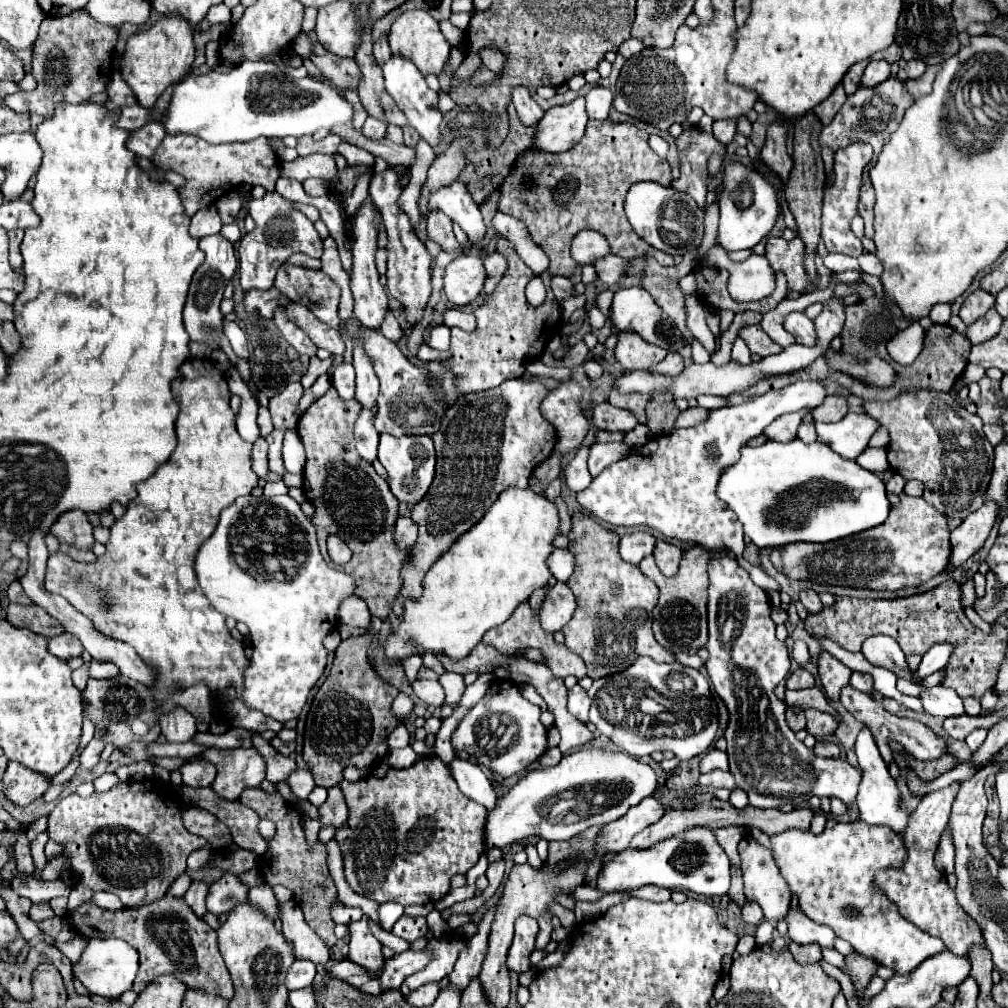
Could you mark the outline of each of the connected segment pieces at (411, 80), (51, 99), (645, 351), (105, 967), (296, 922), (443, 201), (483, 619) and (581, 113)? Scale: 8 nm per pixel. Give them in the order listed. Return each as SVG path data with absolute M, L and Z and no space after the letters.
M391 57L383 65L383 77L385 77L385 91L393 97L393 101L397 103L397 107L401 107L401 111L405 111L405 117L409 119L409 125L431 147L435 147L441 141L439 125L441 125L441 119L443 119L441 111L437 109L437 93L427 87L425 77L417 71L417 67L413 67L413 63L409 59L403 59L403 57Z
M85 9L73 11L67 17L47 15L33 45L31 73L37 79L37 87L31 93L13 93L5 97L5 105L17 113L37 113L47 119L53 117L55 107L63 103L81 103L91 95L105 91L113 73L111 57L115 43L117 31L111 25L97 23Z
M627 331L617 335L617 347L615 347L615 359L621 363L625 371L633 369L649 369L663 361L667 355L665 349L655 347L651 343L645 343L637 333Z
M91 939L85 951L81 953L79 961L73 965L73 975L83 983L83 987L89 993L117 999L123 991L131 989L137 969L139 969L139 955L129 943L121 939Z
M287 901L281 903L281 923L283 923L283 935L293 945L293 957L295 959L309 959L313 963L327 961L329 947L321 943L321 937L311 931L311 927L303 919L301 907L297 903Z
M451 183L449 187L441 187L441 191L435 191L429 197L429 207L427 211L443 211L445 215L451 217L467 235L469 243L479 247L479 257L487 257L489 251L483 249L483 237L487 233L487 227L483 223L481 211L475 205L473 197L469 195L467 187L463 183Z
M507 489L499 499L491 505L491 509L485 513L485 517L475 523L461 539L453 541L451 547L429 567L429 571L423 577L423 595L419 599L407 599L403 603L401 623L397 631L391 631L387 635L387 641L383 643L385 659L389 663L401 663L403 659L411 655L445 655L451 661L459 661L469 655L469 651L481 641L483 633L505 623L513 611L529 599L529 595L545 587L551 581L551 573L547 569L547 555L553 551L551 541L557 535L557 509L551 501L539 495L531 495L527 489Z
M579 97L569 105L551 107L545 117L537 123L531 149L545 153L563 153L569 151L585 133L587 113L585 99Z

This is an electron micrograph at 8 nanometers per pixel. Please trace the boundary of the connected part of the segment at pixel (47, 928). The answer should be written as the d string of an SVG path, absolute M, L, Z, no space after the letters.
M55 916L51 919L39 922L37 923L37 925L39 926L42 932L55 939L61 930L61 922L62 919L58 916Z

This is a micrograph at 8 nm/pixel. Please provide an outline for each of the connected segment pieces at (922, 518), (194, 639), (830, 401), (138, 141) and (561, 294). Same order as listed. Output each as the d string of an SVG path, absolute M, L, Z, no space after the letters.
M899 495L901 503L891 509L887 521L881 527L849 535L849 539L837 539L837 543L787 543L785 547L771 549L771 563L775 569L785 573L789 579L805 579L821 585L841 585L841 587L859 587L859 589L887 589L897 591L903 587L919 587L931 577L945 571L949 563L949 527L945 515L941 515L933 505L925 503L923 497Z
M187 359L181 367L183 379L173 383L175 397L181 403L179 417L175 421L177 449L171 453L169 461L163 463L151 479L138 485L138 495L127 505L127 513L115 521L111 527L111 539L107 543L107 553L97 557L95 563L77 563L71 557L57 551L47 561L45 589L65 597L79 613L93 619L95 627L107 637L125 641L135 647L139 657L157 667L159 683L155 693L169 691L177 681L181 687L189 687L197 681L205 681L211 691L223 691L225 687L237 689L237 699L231 701L223 713L231 727L243 727L255 733L267 729L279 733L283 725L265 717L261 711L247 709L241 701L243 691L243 671L249 665L241 641L235 641L225 627L225 617L211 607L205 599L197 579L195 579L195 555L197 549L217 527L219 513L229 507L235 497L249 495L257 487L259 477L251 469L251 443L243 441L235 429L235 413L229 407L229 385L217 367L209 359Z
M831 395L825 399L825 403L817 409L813 409L813 419L815 421L825 421L825 423L831 423L831 421L839 421L847 411L847 397L843 395Z
M147 123L145 127L139 127L137 131L129 133L127 147L135 155L151 159L153 153L155 153L155 149L163 141L163 137L165 137L165 129L163 129L161 123Z
M553 275L551 289L553 289L553 295L557 299L565 299L565 297L571 297L573 295L573 283L569 279L559 277L559 275Z

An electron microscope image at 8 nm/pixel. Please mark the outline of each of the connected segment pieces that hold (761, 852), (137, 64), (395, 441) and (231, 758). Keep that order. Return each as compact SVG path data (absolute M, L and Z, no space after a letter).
M745 835L739 841L739 857L741 857L741 869L743 869L743 879L745 879L745 897L749 901L757 901L765 913L765 919L771 923L777 923L785 917L789 903L791 903L791 891L785 883L785 879L781 879L779 867L775 865L775 859L771 855L769 849L765 849L763 845L759 845L753 837Z
M163 17L153 27L135 33L129 37L123 61L121 61L121 77L133 89L137 103L145 109L151 109L157 97L171 85L179 83L185 71L191 69L195 59L195 43L193 43L193 29L185 19Z
M383 433L381 441L379 441L377 459L385 467L391 493L397 497L399 503L405 503L411 507L423 499L423 495L427 493L427 489L433 481L433 475L435 475L435 449L433 449L431 437L427 437L427 435L393 437L393 435Z
M207 749L201 753L201 757L213 761L219 771L211 787L221 799L235 801L243 789L259 787L259 783L265 779L265 761L255 749Z

